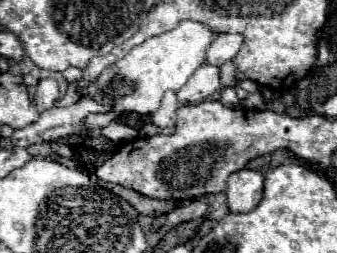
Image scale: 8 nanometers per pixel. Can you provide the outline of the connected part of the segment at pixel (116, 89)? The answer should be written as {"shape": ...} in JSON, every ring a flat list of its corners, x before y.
{"shape":[[184,20,174,30,148,38,140,46,134,46,122,60,108,66,94,84,88,84,82,90,82,96,90,96,104,104,114,104,114,110,108,114,88,116,88,120,86,120,88,128,102,128,110,120,114,120,114,116,118,116,122,112,152,114,154,110,158,110,160,100,166,90,178,92,188,82,188,78,202,64,206,64,206,50,214,38,216,38,216,34,206,24,194,22,194,20]]}

